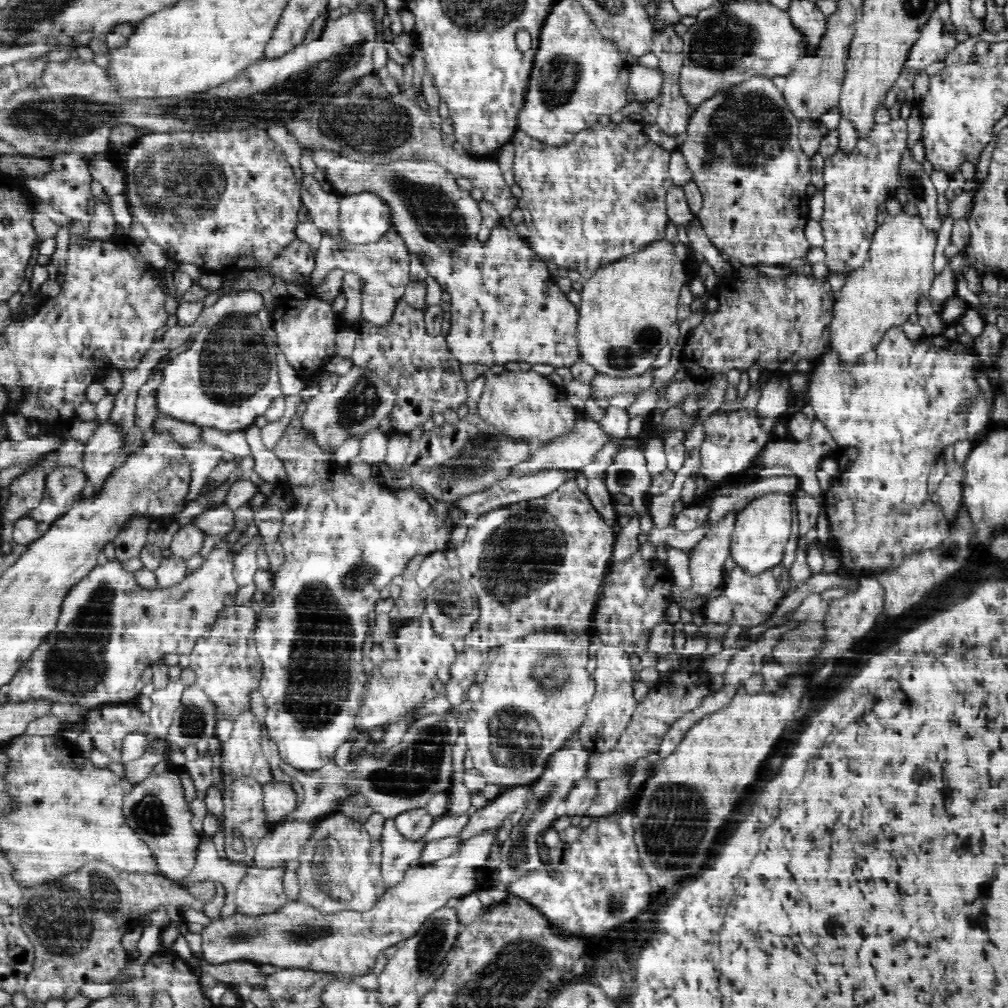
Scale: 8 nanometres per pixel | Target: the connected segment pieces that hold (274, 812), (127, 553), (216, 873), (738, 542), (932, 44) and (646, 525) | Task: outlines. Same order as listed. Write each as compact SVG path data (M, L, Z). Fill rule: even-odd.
M272 779L263 785L263 798L270 822L285 820L298 806L298 792L284 780Z
M141 516L131 519L127 527L117 535L116 540L113 540L115 560L120 563L138 560L140 551L146 545L146 531L152 526L152 523L148 523Z
M204 831L199 832L200 845L196 846L196 858L192 868L178 877L175 883L182 889L190 888L190 884L205 880L222 883L225 888L225 904L220 910L221 919L236 914L235 898L232 896L237 880L242 876L240 867L232 867L226 858L221 858L216 852L216 842L213 836Z
M770 492L754 499L735 514L731 532L731 553L746 570L757 573L774 568L782 558L795 520L795 493Z
M937 15L924 26L919 39L909 48L903 68L923 72L926 66L944 61L957 42L953 33L943 33L943 26Z
M628 447L622 450L604 473L610 492L630 496L631 504L640 512L638 517L642 522L642 532L650 531L654 524L644 502L650 497L653 479L650 477L643 449Z

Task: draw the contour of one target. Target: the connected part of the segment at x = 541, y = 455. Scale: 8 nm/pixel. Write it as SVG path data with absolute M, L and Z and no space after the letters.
M582 416L576 424L576 428L570 434L560 436L551 443L534 451L527 461L522 461L512 465L509 468L509 474L516 477L531 475L540 471L550 469L577 471L584 466L588 466L593 460L596 460L598 451L612 440L612 433L604 427L602 421L596 418L587 418Z

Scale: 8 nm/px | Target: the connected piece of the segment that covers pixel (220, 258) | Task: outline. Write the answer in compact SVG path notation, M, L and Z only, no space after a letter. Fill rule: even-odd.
M263 126L248 128L229 129L219 132L160 132L159 134L137 134L136 140L131 147L123 153L121 169L126 176L125 197L131 212L132 218L136 219L148 235L162 246L168 258L180 263L187 262L196 264L200 269L219 271L239 272L247 269L254 269L259 266L268 266L280 250L286 248L294 239L294 228L298 224L297 212L300 207L301 192L300 186L294 177L294 168L288 163L284 151L273 142Z

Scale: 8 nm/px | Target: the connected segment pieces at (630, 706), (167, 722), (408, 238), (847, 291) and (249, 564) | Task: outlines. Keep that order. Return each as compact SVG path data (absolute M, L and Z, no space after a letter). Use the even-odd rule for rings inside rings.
M602 644L594 658L594 672L592 672L592 680L595 687L595 693L589 704L584 722L580 725L579 736L586 749L590 752L606 752L614 749L617 745L619 736L622 731L630 724L634 716L635 708L638 704L634 698L634 669L632 668L629 655L631 650L623 649L620 646L612 644Z
M169 682L161 689L154 689L150 695L152 707L148 713L150 718L151 734L158 738L164 738L169 733L174 714L178 706L183 688L182 682Z
M301 147L312 156L316 169L324 174L336 194L344 196L364 191L379 192L394 207L396 231L407 242L411 256L422 255L426 259L429 274L438 278L443 290L448 290L452 295L448 343L462 364L498 366L520 362L530 365L551 364L561 369L570 368L582 359L578 339L579 305L574 304L567 293L560 290L554 276L548 271L548 264L540 259L528 240L520 238L498 222L491 228L484 228L478 201L470 197L469 191L458 187L454 175L433 161L394 160L389 164L371 164L345 158L326 148Z
M904 209L878 225L862 268L846 278L836 299L829 347L838 349L851 363L859 354L871 351L887 328L906 323L935 279L932 262L938 240L940 227L926 225L922 216L908 214Z
M258 533L240 546L233 570L233 576L238 581L239 587L250 584L250 581L256 576L256 572L260 570L258 567L258 552L264 550L264 544L266 544L266 537L262 533Z

